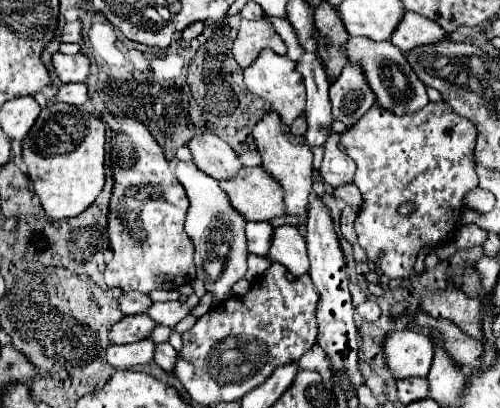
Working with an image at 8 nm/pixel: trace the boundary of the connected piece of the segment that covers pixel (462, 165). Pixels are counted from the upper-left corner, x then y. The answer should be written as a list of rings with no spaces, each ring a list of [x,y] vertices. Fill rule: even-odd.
[[[429,102],[423,110],[411,116],[395,116],[391,112],[383,112],[383,108],[375,104],[375,108],[371,108],[371,112],[367,112],[367,116],[359,120],[359,124],[355,124],[355,128],[347,128],[343,132],[341,144],[347,148],[347,154],[357,164],[353,184],[357,184],[365,200],[355,220],[355,232],[369,260],[375,262],[379,270],[385,272],[389,278],[409,276],[413,272],[415,258],[423,246],[443,244],[455,236],[457,222],[463,212],[463,196],[479,184],[473,156],[475,140],[475,126],[463,120],[463,116],[455,114],[445,102]],[[405,202],[411,202],[415,206],[409,216],[397,214],[397,206]]]

